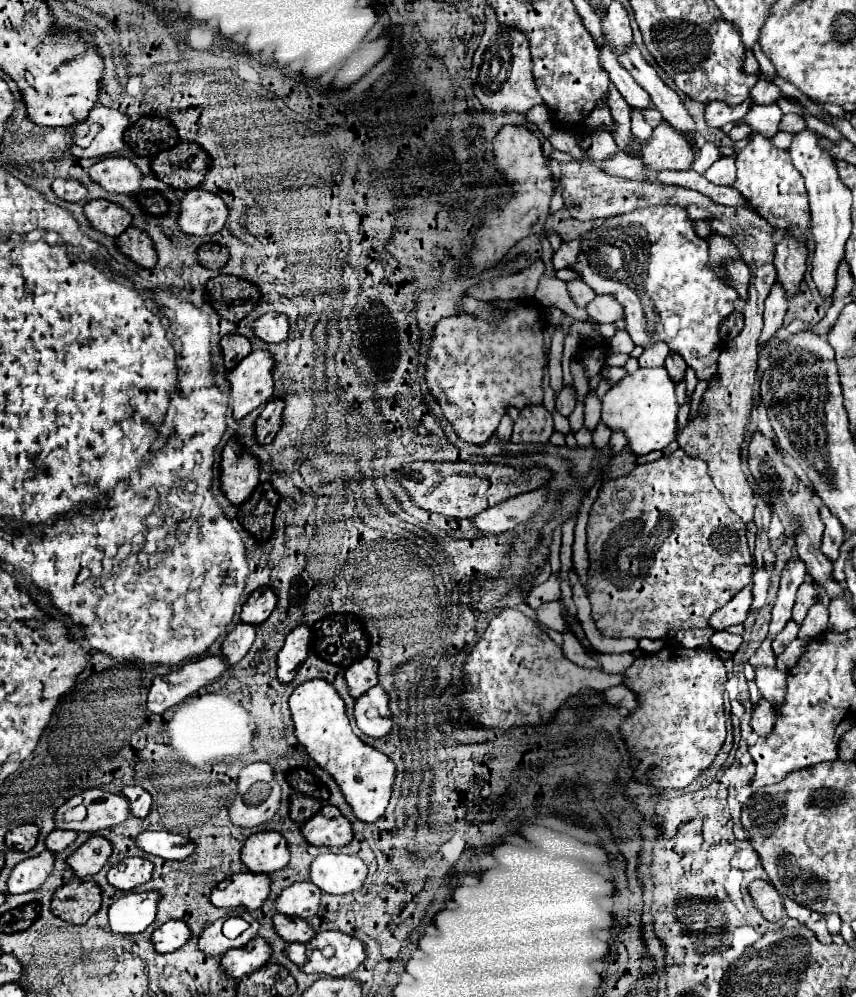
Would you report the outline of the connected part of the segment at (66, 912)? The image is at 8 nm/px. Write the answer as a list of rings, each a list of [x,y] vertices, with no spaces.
[[[74,879],[52,895],[50,909],[72,925],[84,925],[100,909],[100,887],[92,879]]]

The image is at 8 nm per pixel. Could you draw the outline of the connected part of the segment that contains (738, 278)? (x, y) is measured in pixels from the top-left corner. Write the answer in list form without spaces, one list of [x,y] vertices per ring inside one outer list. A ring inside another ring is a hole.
[[[728,259],[728,263],[724,263],[724,279],[728,285],[732,285],[738,295],[744,299],[748,295],[748,281],[750,281],[750,269],[740,261],[740,259]]]

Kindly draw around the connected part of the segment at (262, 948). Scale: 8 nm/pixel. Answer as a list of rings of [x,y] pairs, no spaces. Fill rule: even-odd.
[[[252,939],[244,947],[226,951],[220,957],[220,969],[232,979],[242,979],[244,975],[250,975],[252,971],[266,965],[270,955],[272,949],[264,939]]]

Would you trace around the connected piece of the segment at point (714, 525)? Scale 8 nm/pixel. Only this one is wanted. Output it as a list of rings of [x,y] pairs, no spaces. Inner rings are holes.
[[[676,449],[672,455],[664,455],[656,459],[654,463],[646,463],[640,467],[634,467],[630,475],[620,477],[620,479],[606,479],[600,487],[598,499],[594,501],[594,513],[590,513],[588,521],[588,557],[590,557],[590,567],[588,567],[588,599],[592,603],[592,619],[598,627],[598,631],[604,637],[648,637],[648,639],[672,639],[676,631],[680,629],[692,629],[692,627],[708,627],[710,615],[724,607],[740,589],[744,589],[752,581],[752,555],[746,543],[746,525],[744,521],[730,511],[730,507],[724,503],[724,497],[720,491],[714,487],[712,479],[708,477],[708,469],[702,459],[686,455],[682,449]]]

